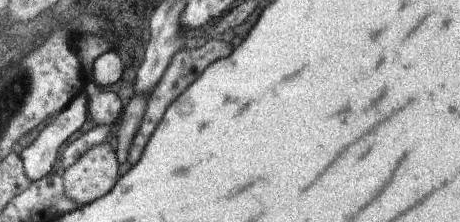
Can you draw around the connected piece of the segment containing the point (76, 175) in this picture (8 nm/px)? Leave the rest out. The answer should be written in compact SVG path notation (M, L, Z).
M107 140L92 146L62 175L65 197L83 206L108 194L118 180L118 166Z

